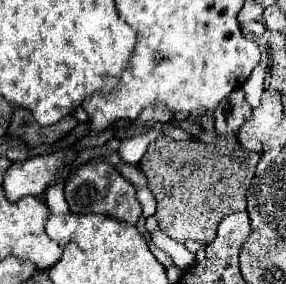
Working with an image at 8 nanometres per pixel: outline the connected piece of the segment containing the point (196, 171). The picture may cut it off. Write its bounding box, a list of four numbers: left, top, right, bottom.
[138,130,260,245]

